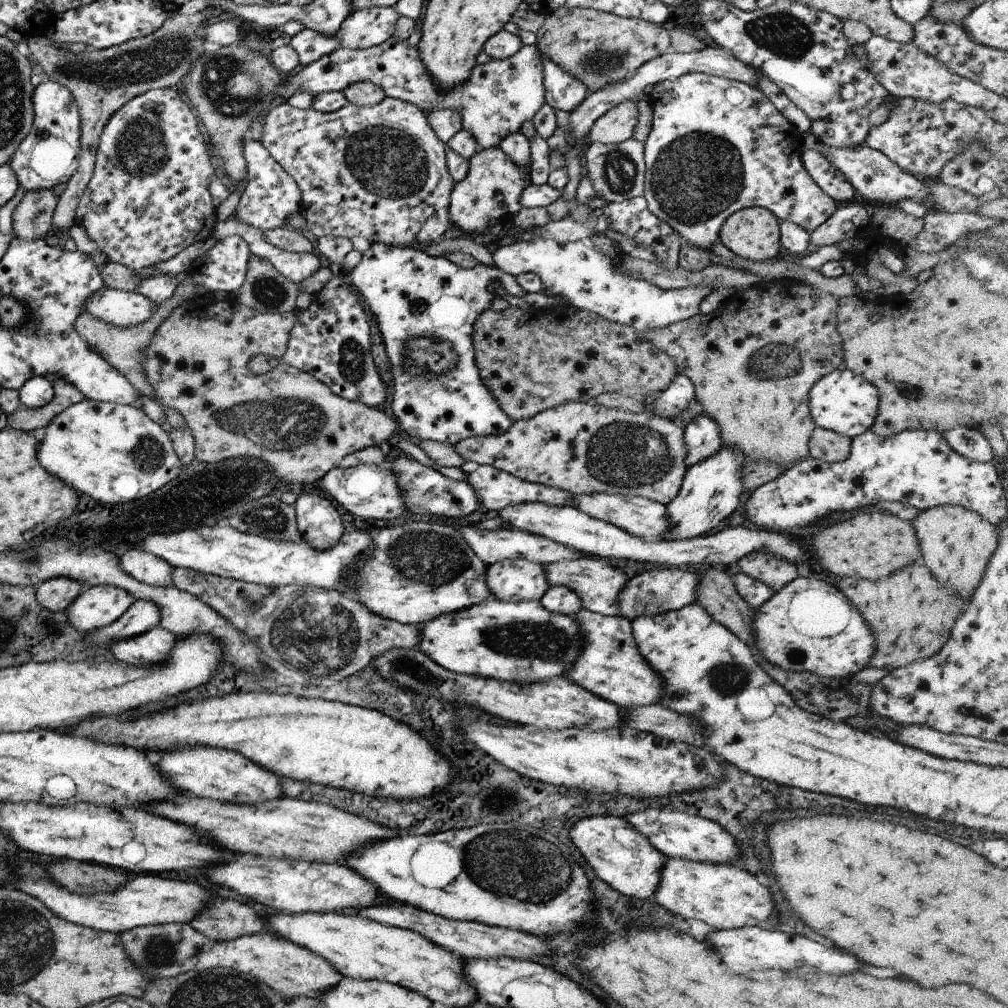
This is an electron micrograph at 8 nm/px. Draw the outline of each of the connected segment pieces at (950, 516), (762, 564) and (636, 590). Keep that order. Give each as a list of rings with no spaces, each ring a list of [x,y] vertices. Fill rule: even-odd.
[[[958,505],[922,511],[912,524],[916,536],[920,538],[924,565],[945,589],[971,602],[991,556],[998,548],[999,528],[979,514]]]
[[[761,552],[743,556],[734,568],[754,580],[763,582],[774,593],[799,577],[796,565]]]
[[[647,567],[630,577],[618,595],[621,616],[633,621],[639,616],[654,616],[680,610],[695,602],[695,592],[699,585],[696,569],[681,567]]]

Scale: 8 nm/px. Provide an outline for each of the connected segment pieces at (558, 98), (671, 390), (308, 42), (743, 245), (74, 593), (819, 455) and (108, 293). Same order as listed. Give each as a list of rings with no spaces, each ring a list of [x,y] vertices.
[[[542,56],[545,102],[554,110],[570,112],[578,106],[589,93],[583,82],[578,82],[567,71],[562,70],[548,57]]]
[[[676,373],[673,381],[658,396],[650,406],[654,414],[670,419],[692,406],[695,398],[693,382],[682,373]]]
[[[306,27],[293,37],[286,38],[286,41],[298,53],[302,66],[309,65],[316,59],[341,47],[336,35],[324,36]]]
[[[748,207],[731,214],[719,232],[720,242],[748,260],[770,260],[781,246],[780,220],[764,207]]]
[[[69,578],[48,579],[35,586],[37,603],[52,613],[64,613],[71,602],[81,593],[81,584]]]
[[[816,427],[809,438],[809,454],[815,459],[835,463],[848,456],[851,442],[851,438],[822,427]]]
[[[102,287],[87,300],[86,312],[117,327],[136,326],[150,318],[156,306],[140,293]]]

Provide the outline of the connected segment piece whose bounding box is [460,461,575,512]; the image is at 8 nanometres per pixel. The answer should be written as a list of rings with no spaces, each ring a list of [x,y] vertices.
[[[465,461],[460,467],[462,472],[467,475],[466,482],[472,486],[473,491],[478,497],[478,502],[488,508],[488,510],[502,510],[505,506],[512,503],[523,502],[545,502],[552,506],[575,506],[572,500],[572,494],[562,489],[547,487],[545,484],[531,483],[527,480],[522,480],[513,474],[503,470],[498,470],[493,466],[481,465],[474,461]]]

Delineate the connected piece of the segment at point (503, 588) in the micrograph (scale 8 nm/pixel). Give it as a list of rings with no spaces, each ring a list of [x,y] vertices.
[[[526,559],[487,565],[485,581],[489,592],[504,602],[539,601],[550,588],[540,563]]]

